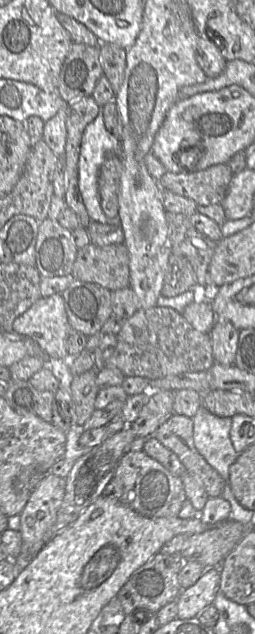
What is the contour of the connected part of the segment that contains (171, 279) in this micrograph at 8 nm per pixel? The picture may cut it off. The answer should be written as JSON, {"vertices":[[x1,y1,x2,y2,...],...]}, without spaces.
{"vertices":[[171,254,161,295,178,296,188,290,193,290,196,285,196,274,189,260,182,255]]}

